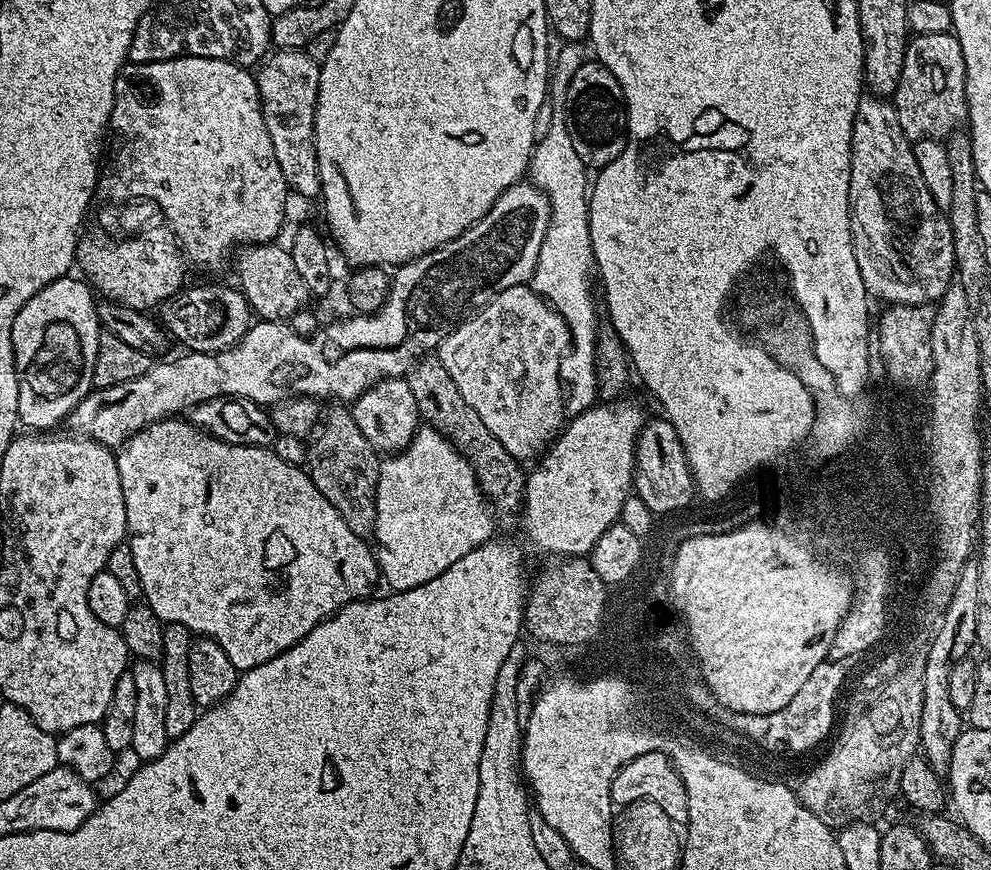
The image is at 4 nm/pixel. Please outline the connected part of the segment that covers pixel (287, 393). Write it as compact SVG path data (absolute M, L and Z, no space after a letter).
M521 182L510 186L505 192L500 195L494 202L494 206L486 213L477 224L470 226L458 238L447 240L441 248L435 248L433 252L428 252L425 256L419 256L416 260L412 260L409 264L401 264L391 273L390 283L388 285L388 297L386 302L376 312L367 314L348 314L345 320L336 320L333 324L317 327L316 332L312 336L300 336L291 326L291 323L281 322L279 320L261 320L257 319L249 328L248 332L238 341L233 348L224 348L221 352L188 352L180 356L177 360L168 360L169 358L161 359L159 362L153 363L149 367L146 374L142 374L138 378L134 378L130 382L118 382L118 386L110 386L109 388L97 388L88 393L86 398L82 398L82 402L78 402L78 406L74 406L74 410L68 415L66 424L75 435L88 436L92 440L98 441L100 444L106 445L107 448L116 450L127 444L128 439L136 432L147 426L147 424L156 424L159 420L166 420L175 417L177 414L187 413L188 409L198 406L202 402L206 402L210 398L218 398L219 396L237 396L238 398L246 398L253 400L256 404L271 406L280 404L284 400L291 400L293 396L315 396L317 398L325 398L324 396L333 396L331 399L336 402L351 402L357 400L367 388L373 388L380 380L391 380L393 378L403 377L410 369L416 367L417 360L435 353L445 338L447 338L463 320L467 320L474 312L479 312L485 308L491 300L498 294L502 294L502 290L510 290L510 286L518 286L519 284L528 284L532 279L532 271L538 262L538 250L542 250L542 238L546 238L546 230L550 222L550 202L546 198L546 194L541 188L536 187L531 182Z

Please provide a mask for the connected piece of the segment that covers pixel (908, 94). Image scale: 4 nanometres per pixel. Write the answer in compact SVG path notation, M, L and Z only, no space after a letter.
M943 32L913 35L909 39L894 103L898 126L902 126L908 139L913 142L922 139L944 142L967 125L966 62L962 58L962 46L956 35Z

